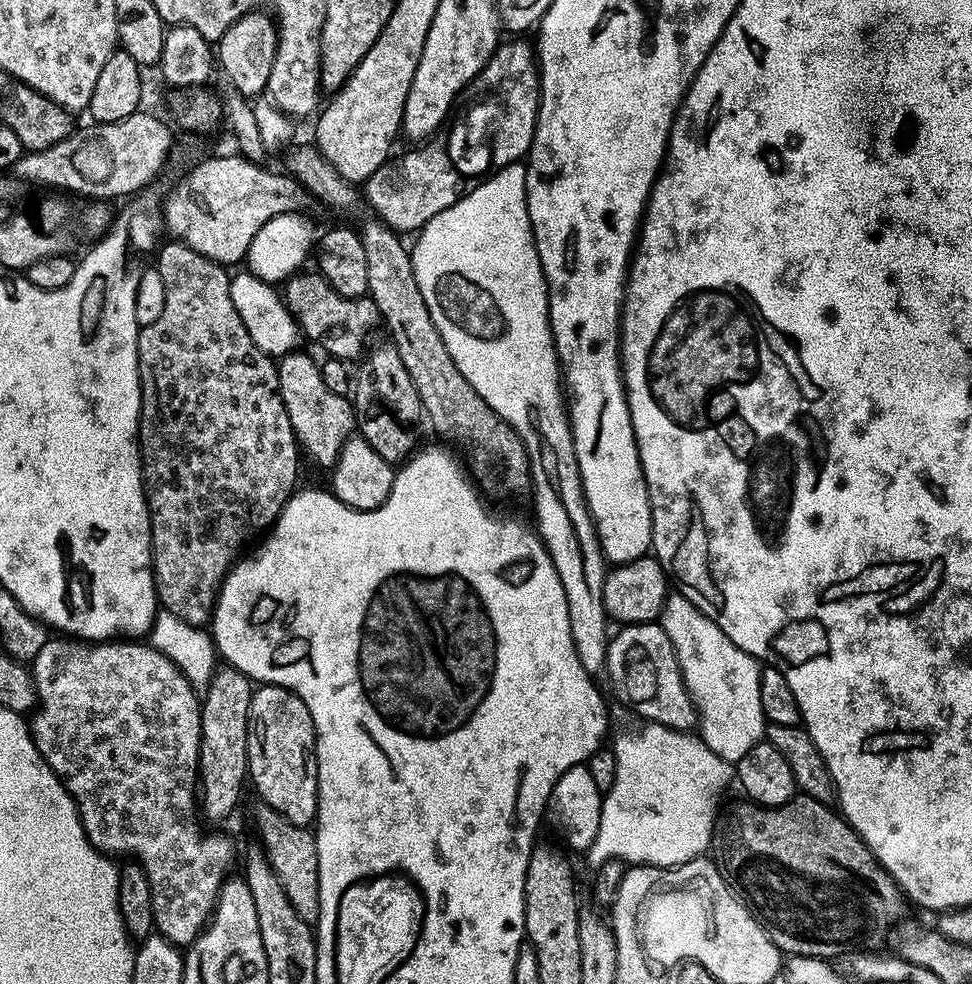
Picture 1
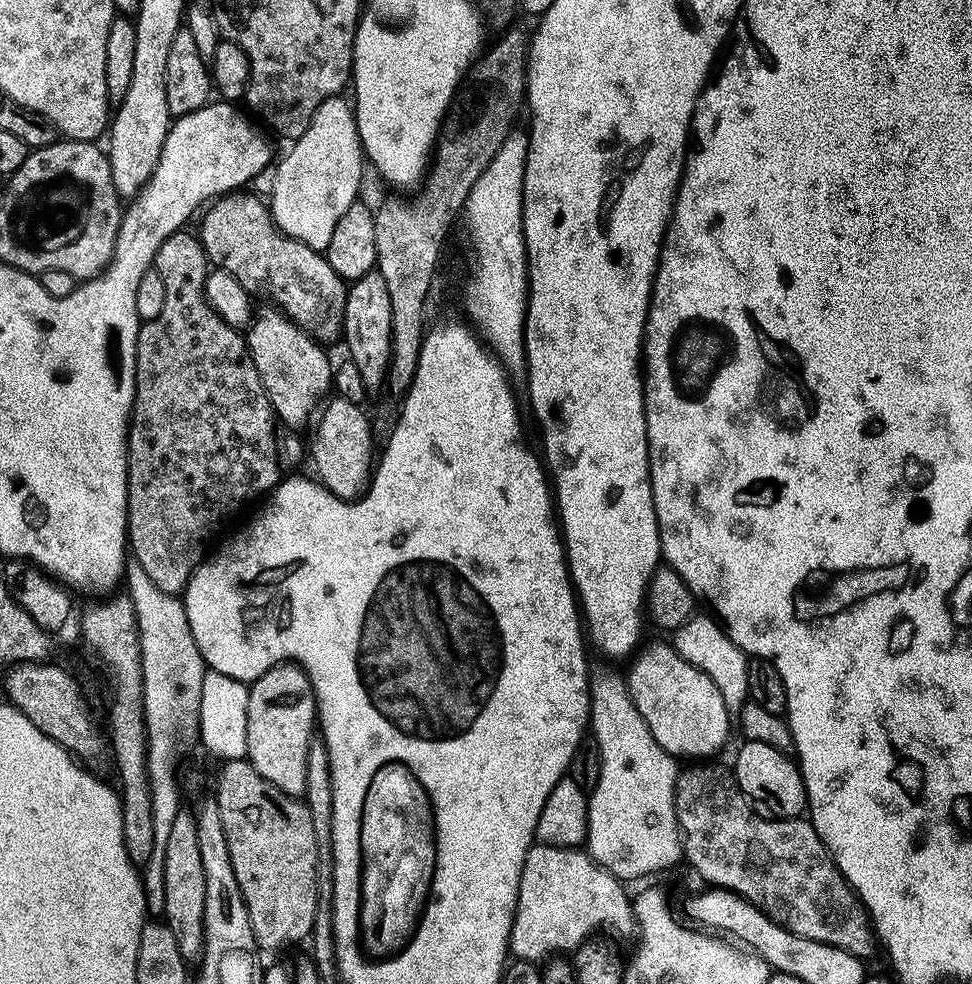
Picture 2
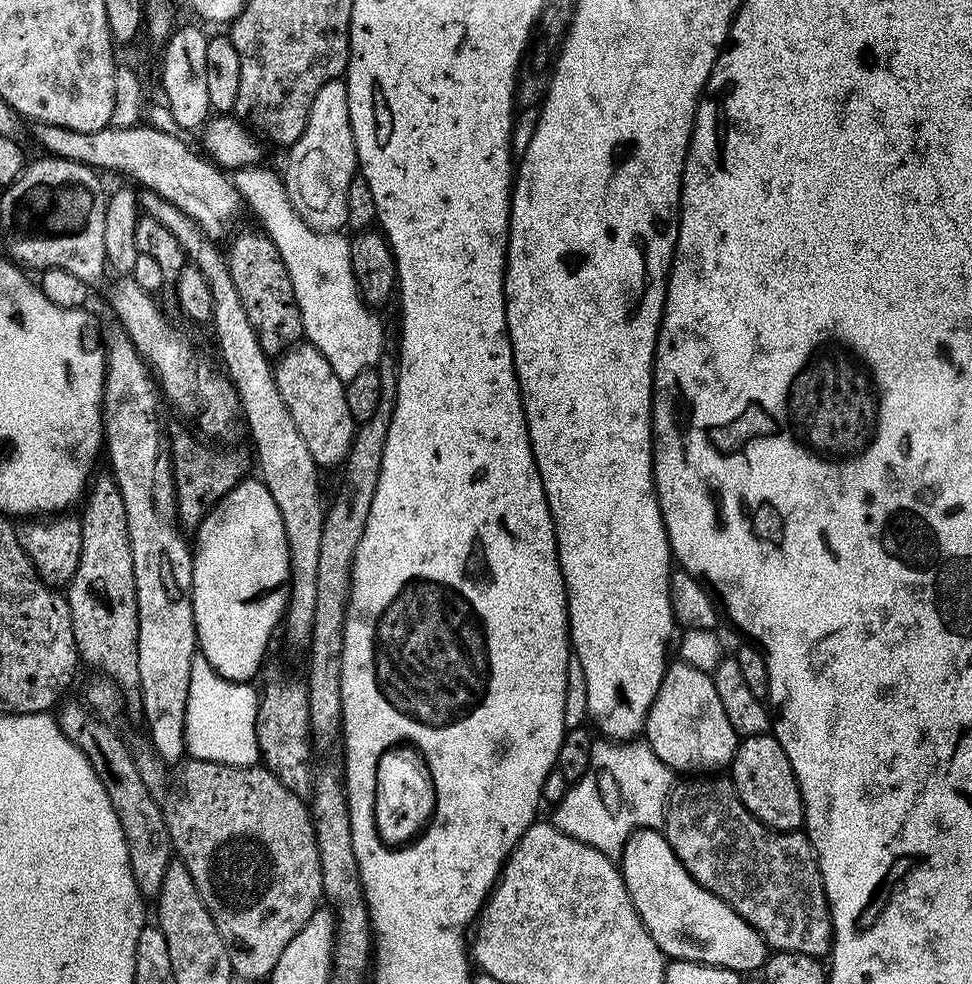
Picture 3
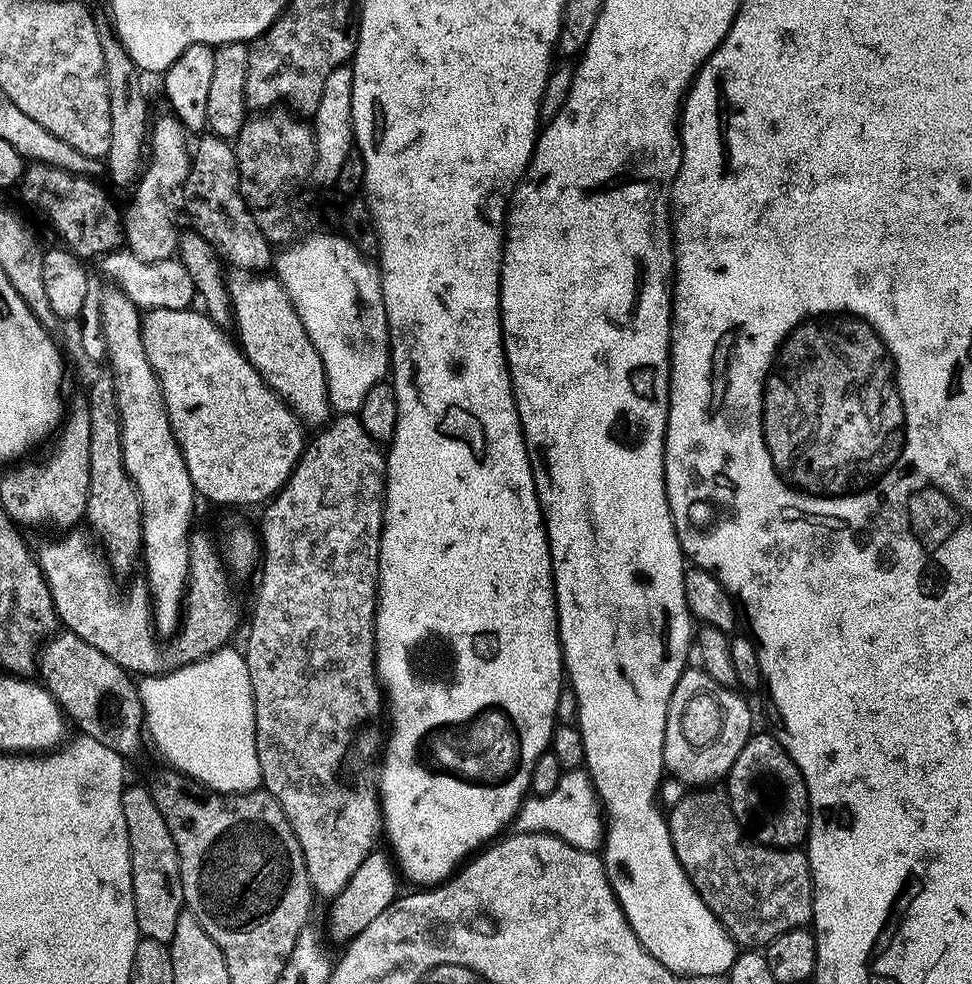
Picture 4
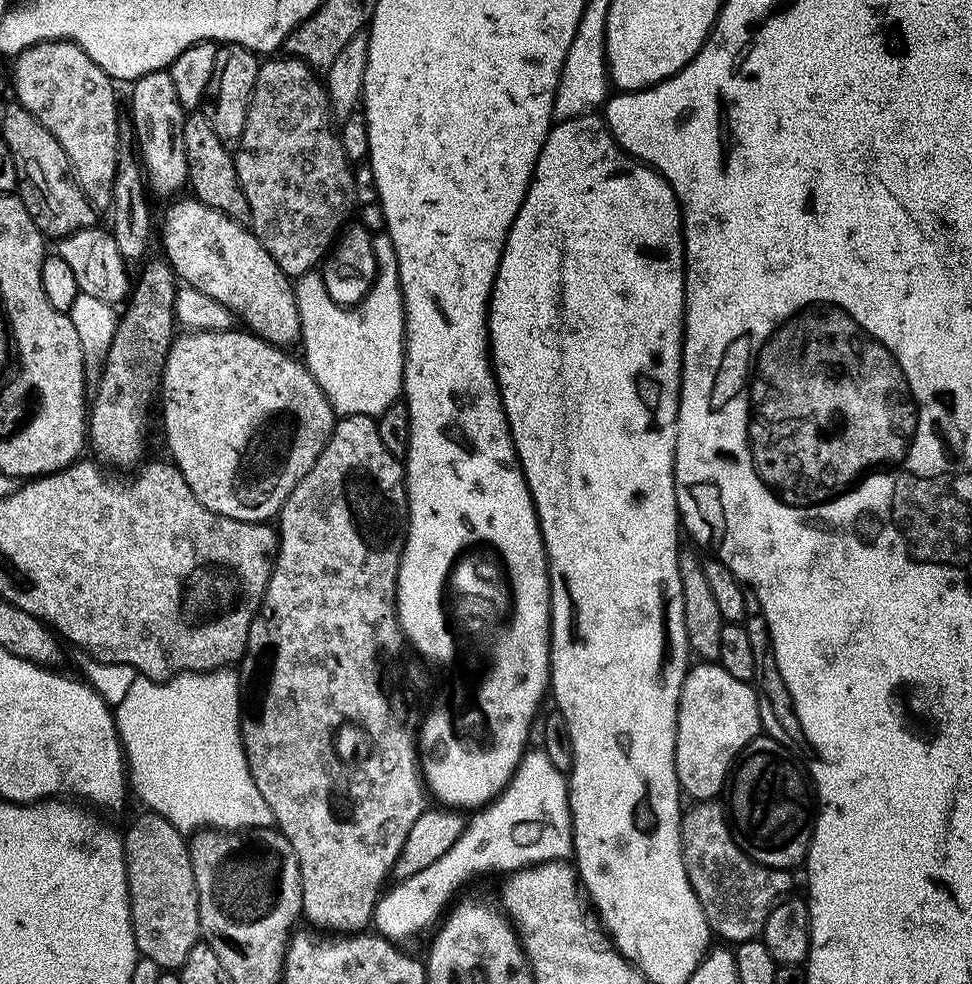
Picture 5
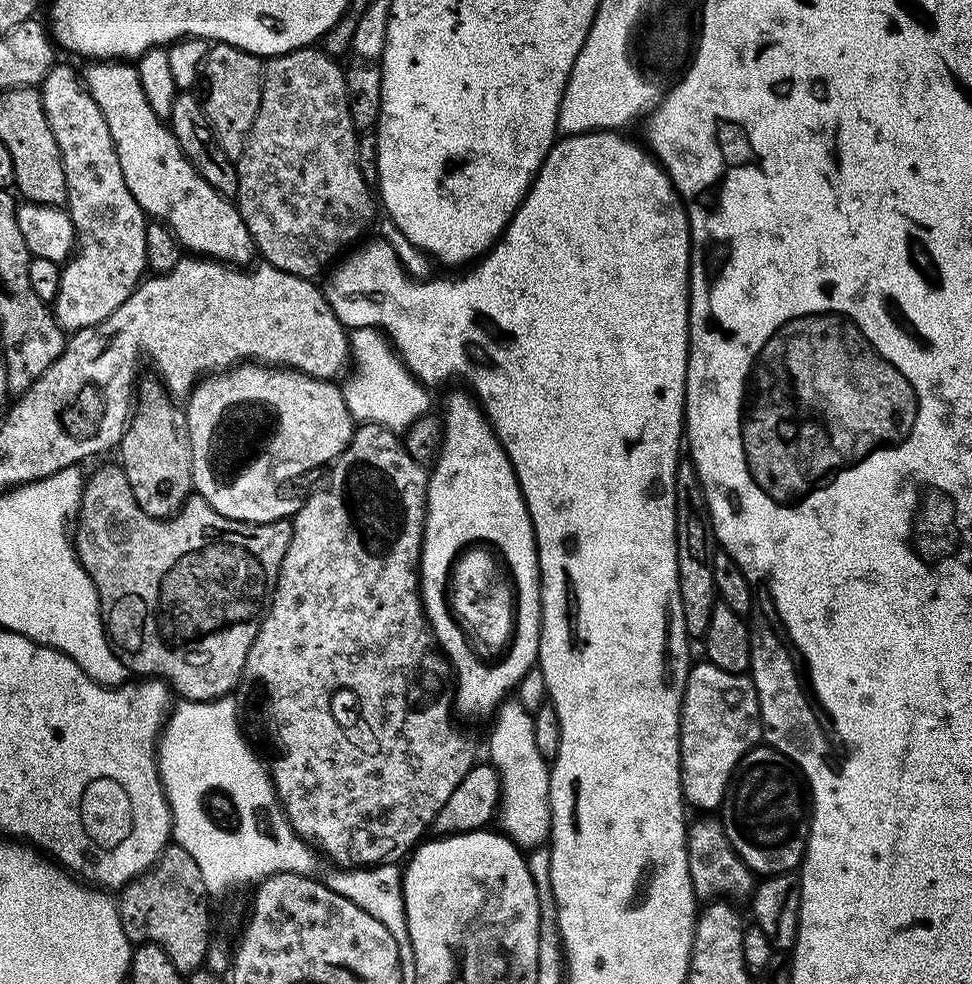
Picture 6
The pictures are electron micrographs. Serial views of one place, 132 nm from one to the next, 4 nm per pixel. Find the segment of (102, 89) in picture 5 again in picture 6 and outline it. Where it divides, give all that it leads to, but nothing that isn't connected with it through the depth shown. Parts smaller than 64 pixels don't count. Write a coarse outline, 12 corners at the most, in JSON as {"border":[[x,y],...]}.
{"border":[[79,71],[38,91],[76,246],[54,315],[100,324],[145,279],[146,217]]}

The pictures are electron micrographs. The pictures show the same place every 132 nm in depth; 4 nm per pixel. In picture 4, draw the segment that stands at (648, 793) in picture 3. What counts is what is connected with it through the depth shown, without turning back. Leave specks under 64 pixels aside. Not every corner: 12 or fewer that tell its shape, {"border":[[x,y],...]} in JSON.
{"border":[[587,771],[564,772],[514,821],[578,850],[603,845],[606,820]]}

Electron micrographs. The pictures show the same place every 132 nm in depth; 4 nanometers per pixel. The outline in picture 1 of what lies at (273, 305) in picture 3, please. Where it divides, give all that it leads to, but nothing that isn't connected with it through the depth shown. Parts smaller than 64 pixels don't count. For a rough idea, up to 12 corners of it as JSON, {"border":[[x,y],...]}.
{"border":[[304,350],[276,365],[297,445],[335,465],[353,435],[348,396]]}

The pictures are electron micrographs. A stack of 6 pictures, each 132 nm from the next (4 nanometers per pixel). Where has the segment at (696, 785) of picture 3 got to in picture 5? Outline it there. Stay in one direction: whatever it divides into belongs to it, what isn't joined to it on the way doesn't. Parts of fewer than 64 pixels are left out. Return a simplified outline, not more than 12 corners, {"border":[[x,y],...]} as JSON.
{"border":[[723,803],[680,817],[690,886],[708,927],[757,939],[793,873],[752,860]]}

